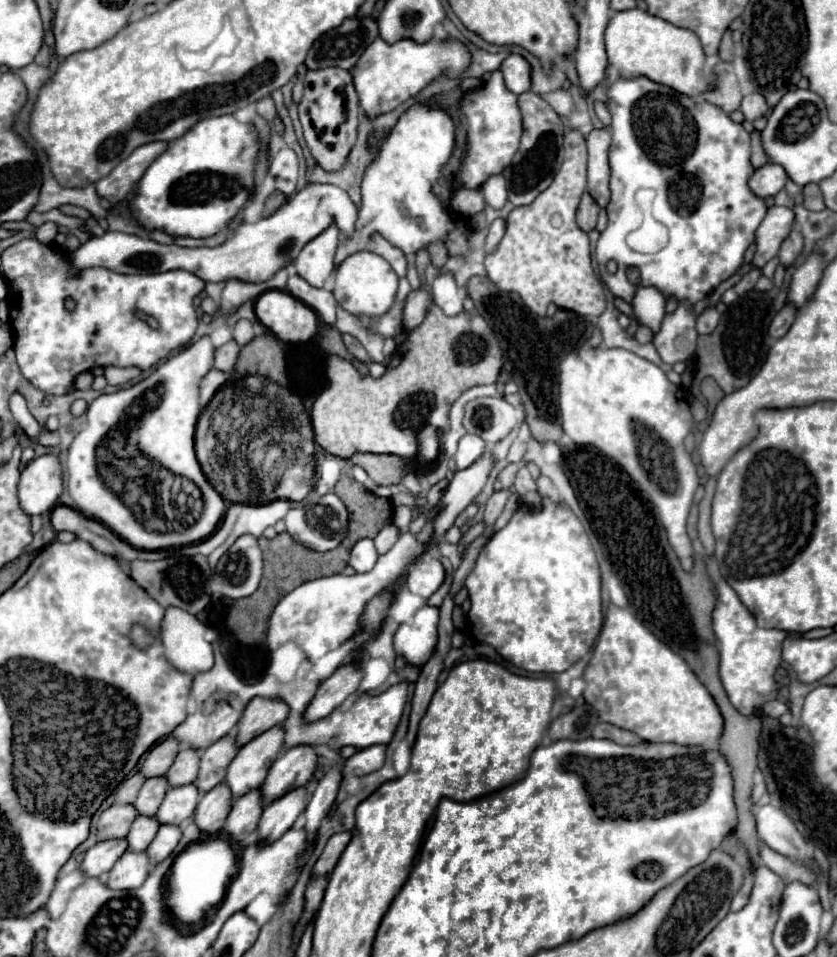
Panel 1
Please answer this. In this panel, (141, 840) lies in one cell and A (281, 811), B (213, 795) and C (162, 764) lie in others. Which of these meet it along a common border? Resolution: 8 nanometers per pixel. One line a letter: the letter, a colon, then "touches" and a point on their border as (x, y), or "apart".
A: apart
B: apart
C: apart

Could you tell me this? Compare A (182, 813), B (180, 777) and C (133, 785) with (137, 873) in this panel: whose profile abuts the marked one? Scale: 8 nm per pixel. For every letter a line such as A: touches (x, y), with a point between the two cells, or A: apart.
A: apart
B: apart
C: apart

